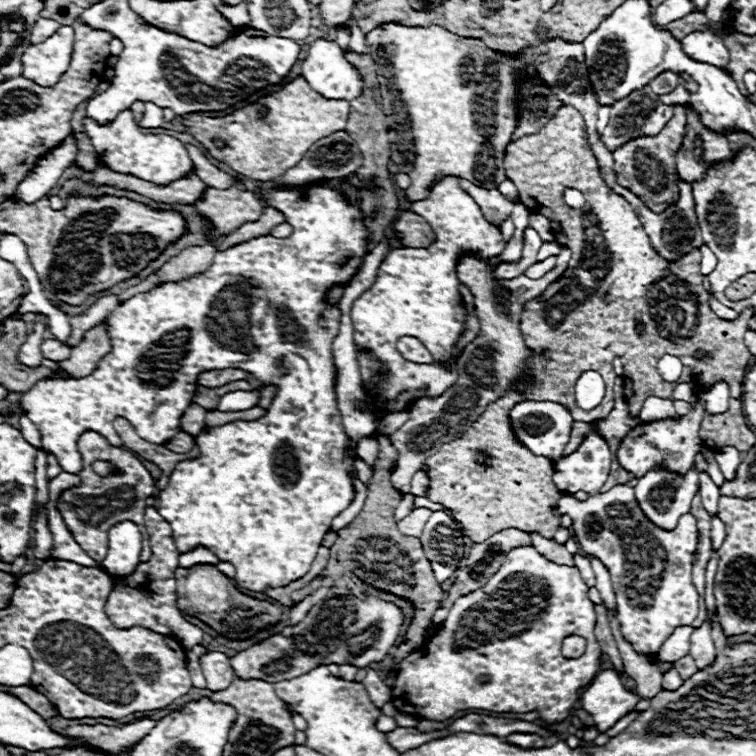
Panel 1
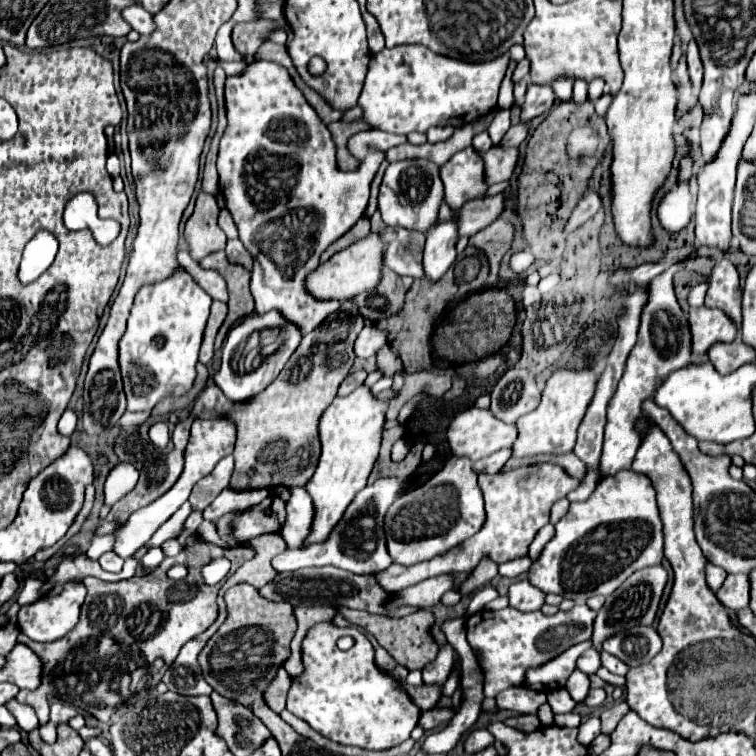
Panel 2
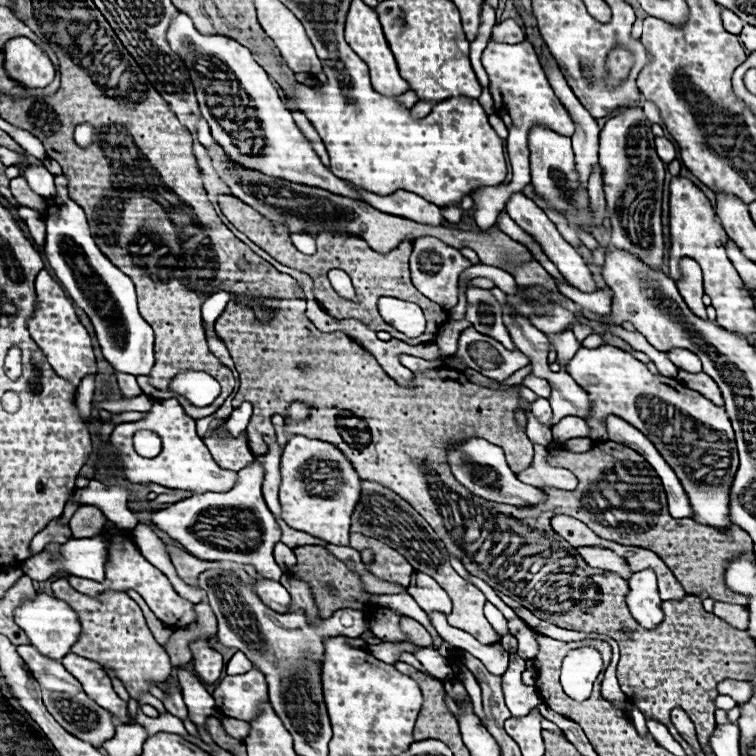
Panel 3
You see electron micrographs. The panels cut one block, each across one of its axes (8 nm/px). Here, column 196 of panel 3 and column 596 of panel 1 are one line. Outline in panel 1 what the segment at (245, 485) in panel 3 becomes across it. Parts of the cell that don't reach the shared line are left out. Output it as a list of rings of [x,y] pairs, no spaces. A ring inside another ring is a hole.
[[[614,486],[600,496],[590,496],[586,502],[576,500],[572,494],[564,494],[558,502],[558,510],[572,518],[570,530],[572,534],[576,534],[580,550],[588,556],[600,558],[600,562],[604,562],[604,566],[608,568],[616,594],[620,632],[638,654],[658,654],[660,646],[678,626],[690,626],[694,622],[694,618],[698,616],[698,592],[692,584],[692,558],[698,544],[698,528],[692,514],[684,514],[672,532],[644,524],[644,516],[634,498],[634,490],[628,486]]]

